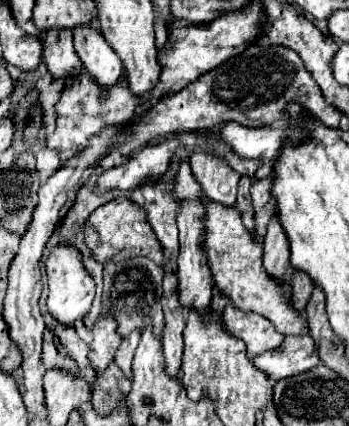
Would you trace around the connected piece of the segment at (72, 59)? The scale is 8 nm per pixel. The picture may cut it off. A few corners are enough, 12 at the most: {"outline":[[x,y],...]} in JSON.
{"outline":[[70,29],[46,33],[44,61],[54,79],[76,73]]}

